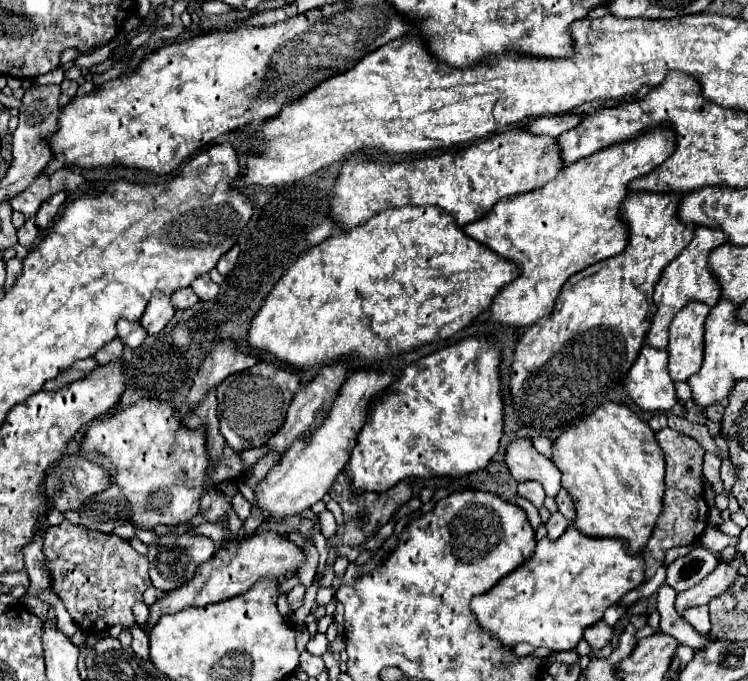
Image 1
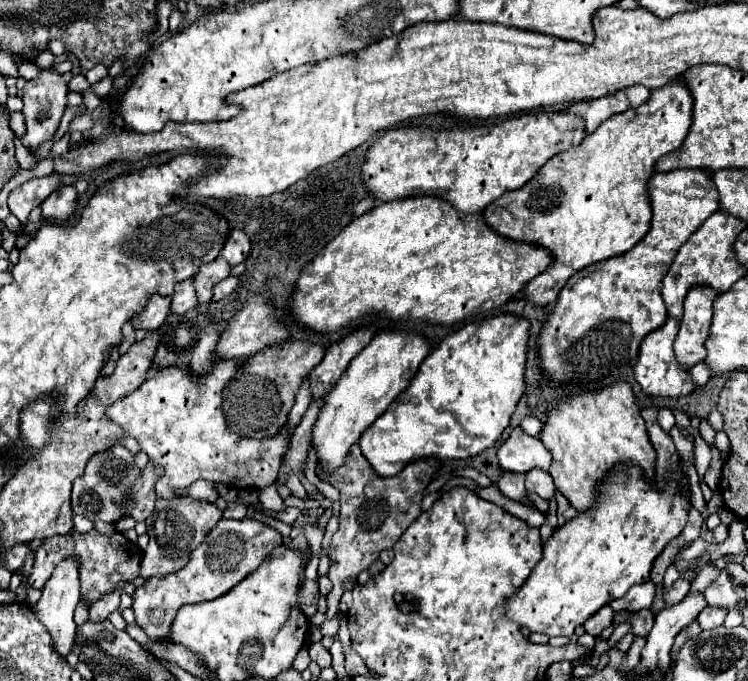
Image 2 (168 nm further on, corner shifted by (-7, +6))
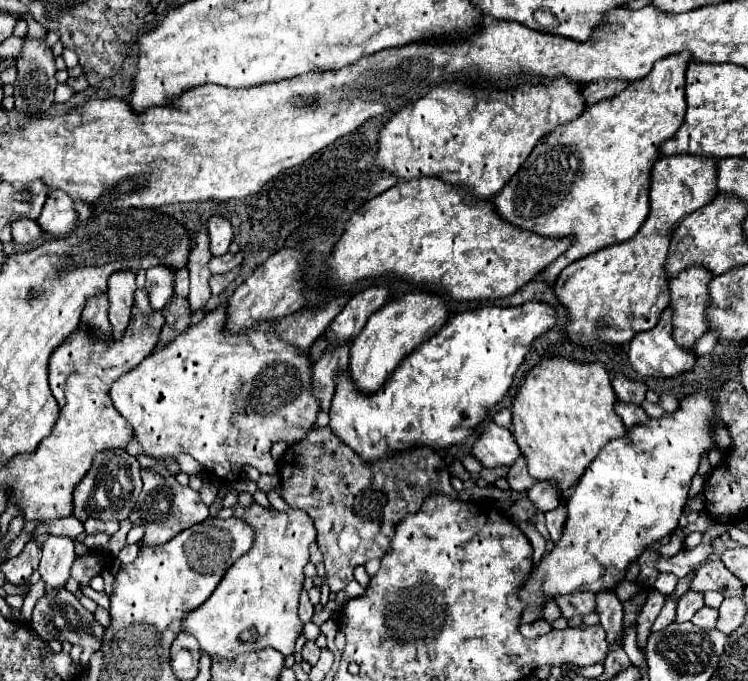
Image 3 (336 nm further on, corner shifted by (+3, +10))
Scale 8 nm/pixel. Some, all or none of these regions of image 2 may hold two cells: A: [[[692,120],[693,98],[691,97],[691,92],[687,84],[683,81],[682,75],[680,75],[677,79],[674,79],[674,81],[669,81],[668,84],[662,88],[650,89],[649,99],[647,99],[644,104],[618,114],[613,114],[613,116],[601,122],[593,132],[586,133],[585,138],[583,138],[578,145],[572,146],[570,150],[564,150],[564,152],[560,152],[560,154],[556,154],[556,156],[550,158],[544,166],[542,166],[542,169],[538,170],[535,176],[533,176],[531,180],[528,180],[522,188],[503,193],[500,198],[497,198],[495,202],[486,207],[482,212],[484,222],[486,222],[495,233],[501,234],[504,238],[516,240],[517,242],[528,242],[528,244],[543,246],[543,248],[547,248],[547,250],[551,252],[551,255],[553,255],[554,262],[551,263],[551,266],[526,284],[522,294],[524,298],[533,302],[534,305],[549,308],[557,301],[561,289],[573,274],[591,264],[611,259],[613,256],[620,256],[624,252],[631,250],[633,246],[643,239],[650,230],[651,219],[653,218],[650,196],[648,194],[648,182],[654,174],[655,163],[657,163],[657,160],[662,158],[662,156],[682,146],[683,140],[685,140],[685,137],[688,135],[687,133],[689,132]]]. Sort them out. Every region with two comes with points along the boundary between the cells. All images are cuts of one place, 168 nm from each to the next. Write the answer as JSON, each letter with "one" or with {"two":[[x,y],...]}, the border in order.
{"A":"one"}

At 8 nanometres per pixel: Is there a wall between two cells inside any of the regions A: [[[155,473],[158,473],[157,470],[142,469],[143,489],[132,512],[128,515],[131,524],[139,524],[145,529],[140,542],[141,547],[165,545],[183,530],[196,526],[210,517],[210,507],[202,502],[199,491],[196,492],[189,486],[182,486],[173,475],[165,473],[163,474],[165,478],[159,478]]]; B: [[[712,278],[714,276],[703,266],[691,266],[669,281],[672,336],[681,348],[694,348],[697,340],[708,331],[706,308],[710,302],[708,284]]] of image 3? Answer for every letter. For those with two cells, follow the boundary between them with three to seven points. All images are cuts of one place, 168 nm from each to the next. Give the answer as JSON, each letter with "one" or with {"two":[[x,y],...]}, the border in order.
{"A":"one","B":"one"}

